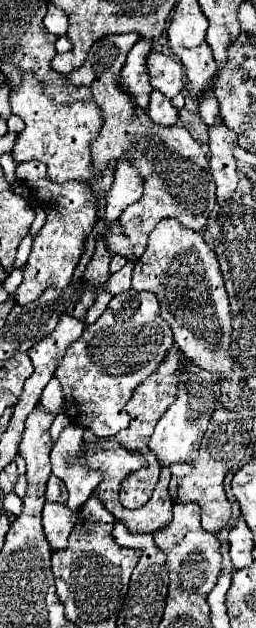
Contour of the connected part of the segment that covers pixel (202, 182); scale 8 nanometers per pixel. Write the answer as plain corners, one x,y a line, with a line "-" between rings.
124,33
124,35
106,35
98,39
84,61
84,65
66,79
72,85
84,85
90,87
94,101
98,103
104,123
100,135
92,141
92,169
94,175
102,175
112,163
118,163
120,159
128,159
132,167
138,169
142,181
144,181
144,193
138,203
128,207
120,215
120,229
130,239
134,247
134,259
140,259
140,255
146,249
146,241
150,231
156,227
158,221
164,217
176,217
184,227
200,231
206,225
206,219
210,217
214,205
216,205
216,187
214,179
210,175
208,157
202,151
202,145
192,139
190,131
178,125
158,125
154,123
144,109
136,107
134,97
120,85
120,71
124,67
126,55
132,49
132,45
140,39
136,33

